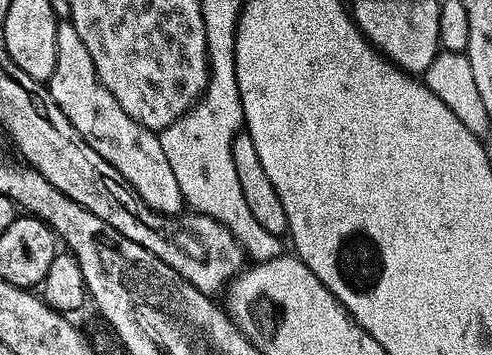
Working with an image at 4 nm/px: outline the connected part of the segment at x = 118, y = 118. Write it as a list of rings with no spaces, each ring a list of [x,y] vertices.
[[[73,22],[64,28],[64,54],[56,58],[56,70],[48,82],[52,98],[56,98],[56,106],[64,110],[64,118],[80,130],[84,142],[108,162],[108,166],[116,166],[120,174],[132,186],[132,190],[149,206],[153,212],[161,216],[181,217],[188,205],[180,190],[180,182],[176,182],[176,174],[172,174],[172,165],[168,163],[168,154],[164,154],[159,133],[150,132],[140,122],[132,122],[128,114],[124,114],[124,106],[112,98],[112,90],[100,82],[100,74],[96,70],[96,62],[92,62],[92,54],[88,54],[88,46],[76,34]]]

